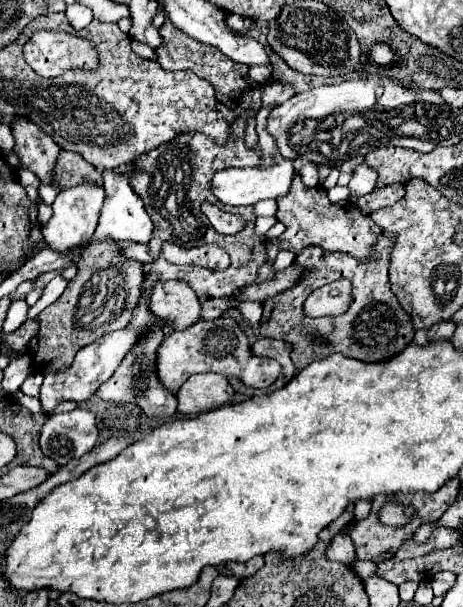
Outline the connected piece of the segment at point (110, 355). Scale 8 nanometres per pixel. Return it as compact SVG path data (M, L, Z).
M120 329L120 331L112 331L108 335L102 335L94 343L80 349L74 363L68 369L46 375L46 379L42 383L42 391L40 391L40 401L42 401L44 411L50 413L60 401L66 401L66 399L72 399L72 401L78 401L78 403L86 401L100 387L100 383L104 383L114 373L114 369L118 367L118 363L126 355L126 351L138 341L140 333L142 333L142 329L138 329L138 331Z

